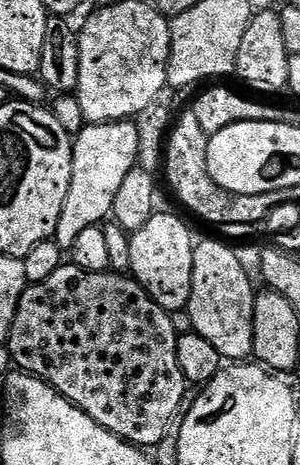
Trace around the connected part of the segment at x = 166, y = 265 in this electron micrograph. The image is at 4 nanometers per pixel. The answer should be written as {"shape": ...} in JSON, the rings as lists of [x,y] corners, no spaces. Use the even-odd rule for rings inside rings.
{"shape":[[[155,212],[144,224],[144,228],[130,234],[132,248],[132,264],[129,273],[134,281],[139,282],[160,304],[160,308],[169,310],[187,309],[192,296],[192,260],[196,238],[190,235],[190,230],[174,214]]]}

